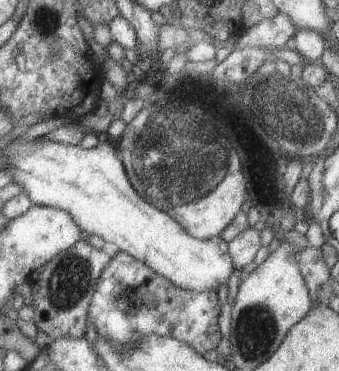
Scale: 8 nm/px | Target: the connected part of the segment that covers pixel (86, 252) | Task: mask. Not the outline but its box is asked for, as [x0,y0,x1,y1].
[28,239,112,340]

